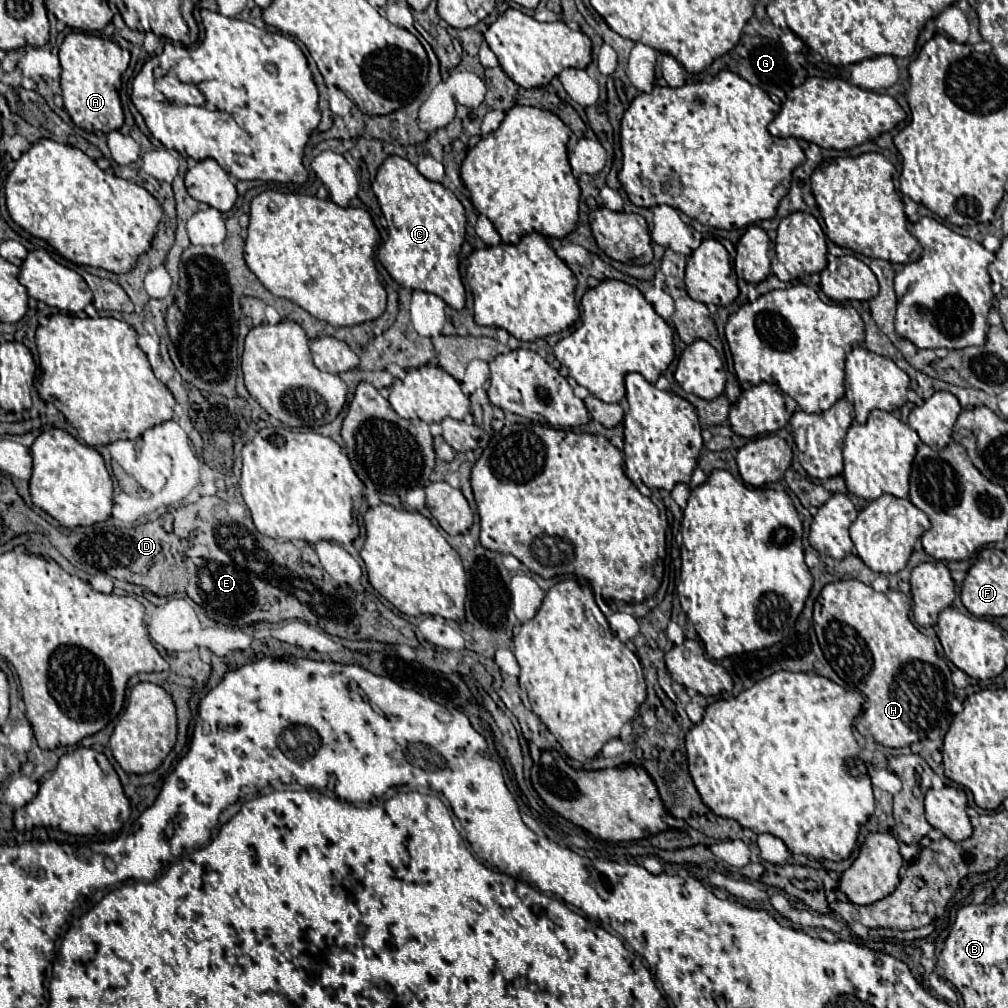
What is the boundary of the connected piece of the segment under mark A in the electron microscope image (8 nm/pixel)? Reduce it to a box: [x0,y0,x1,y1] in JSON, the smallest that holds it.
[60,30,130,132]

